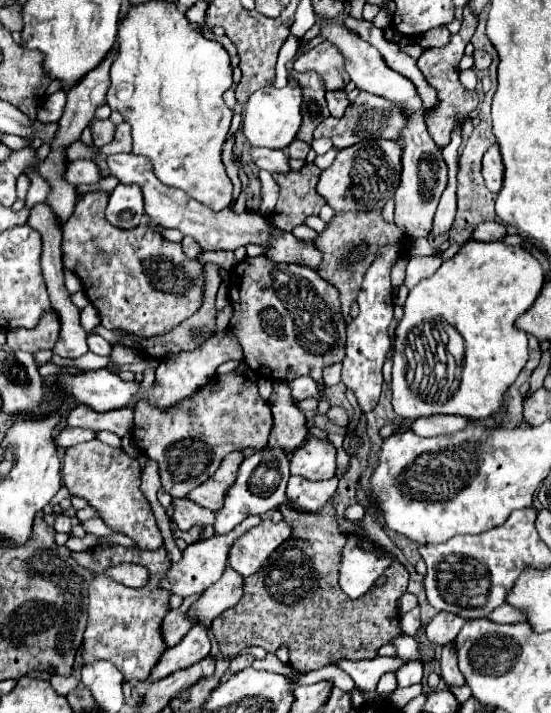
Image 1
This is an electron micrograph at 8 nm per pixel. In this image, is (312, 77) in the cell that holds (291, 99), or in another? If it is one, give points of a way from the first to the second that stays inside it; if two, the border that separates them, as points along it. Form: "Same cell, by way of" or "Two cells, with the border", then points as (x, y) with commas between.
Two cells, with the border (290, 81), (295, 81), (300, 86), (303, 99), (303, 103), (301, 104), (302, 122), (296, 137)

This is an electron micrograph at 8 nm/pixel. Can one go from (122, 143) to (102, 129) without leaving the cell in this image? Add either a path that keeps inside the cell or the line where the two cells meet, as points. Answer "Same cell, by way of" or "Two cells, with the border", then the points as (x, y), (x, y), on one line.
Two cells, with the border (98, 149), (102, 148), (103, 146), (106, 146), (107, 144), (110, 144), (114, 140), (116, 127)

